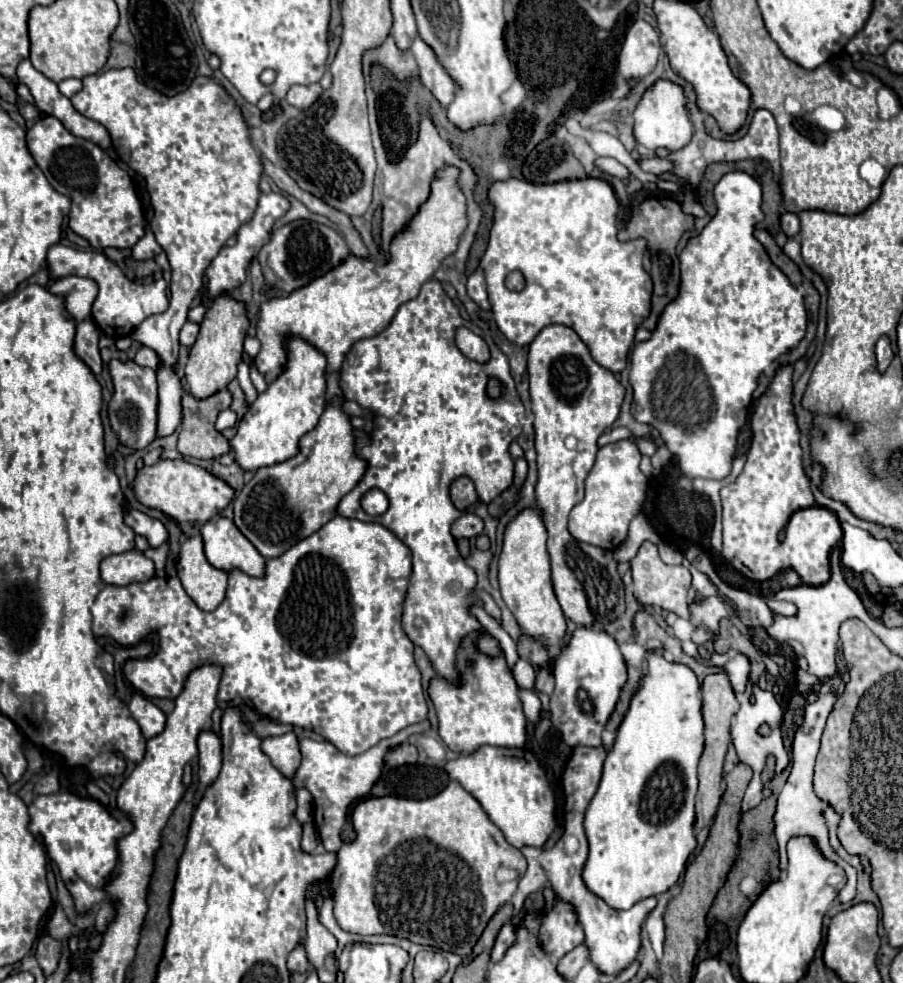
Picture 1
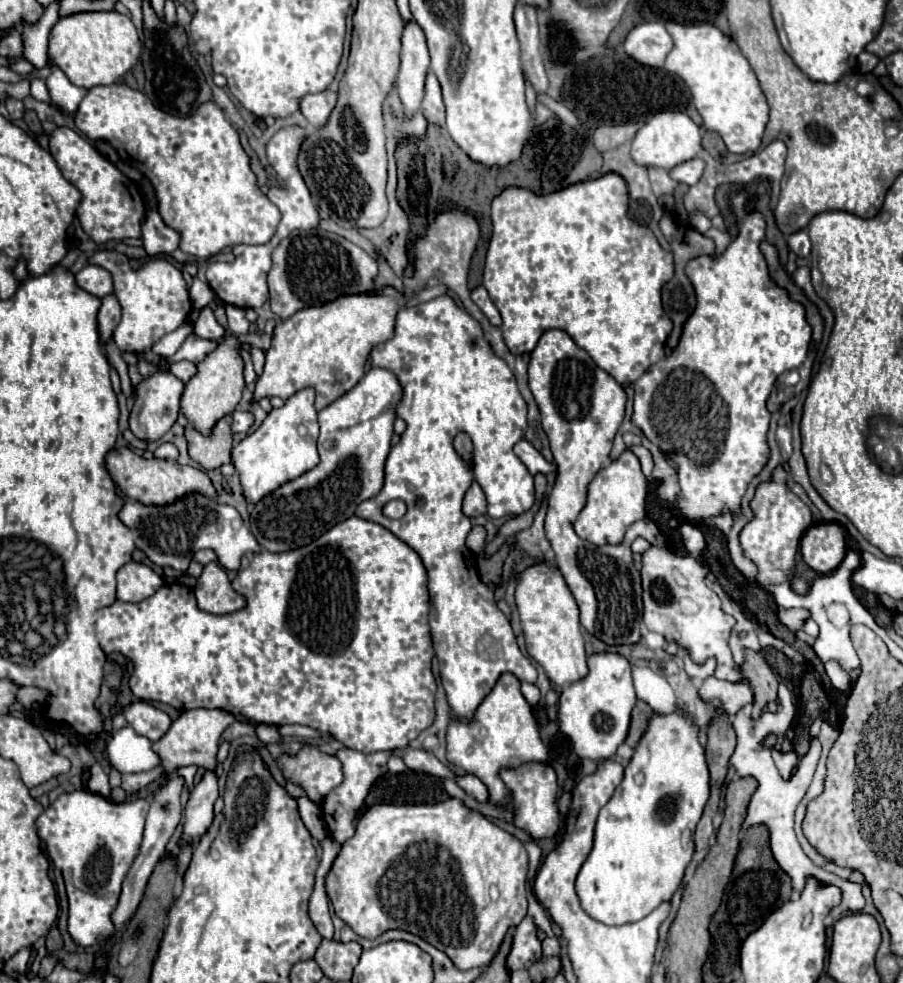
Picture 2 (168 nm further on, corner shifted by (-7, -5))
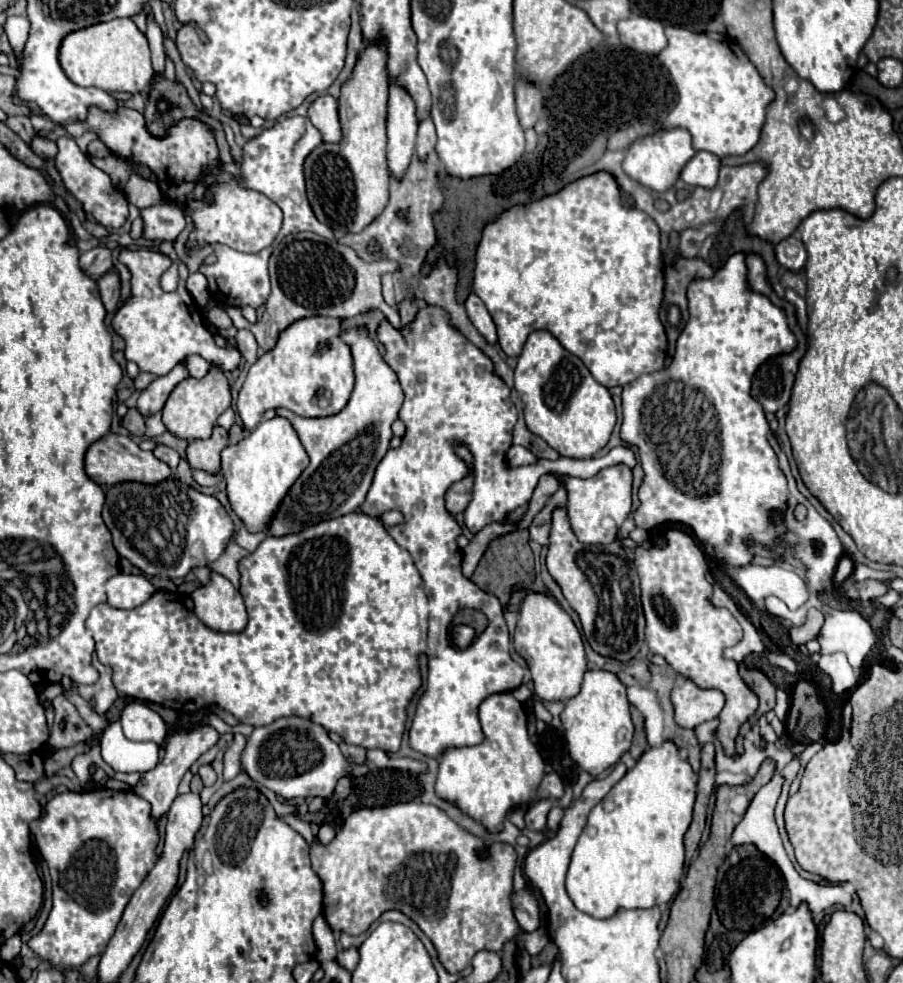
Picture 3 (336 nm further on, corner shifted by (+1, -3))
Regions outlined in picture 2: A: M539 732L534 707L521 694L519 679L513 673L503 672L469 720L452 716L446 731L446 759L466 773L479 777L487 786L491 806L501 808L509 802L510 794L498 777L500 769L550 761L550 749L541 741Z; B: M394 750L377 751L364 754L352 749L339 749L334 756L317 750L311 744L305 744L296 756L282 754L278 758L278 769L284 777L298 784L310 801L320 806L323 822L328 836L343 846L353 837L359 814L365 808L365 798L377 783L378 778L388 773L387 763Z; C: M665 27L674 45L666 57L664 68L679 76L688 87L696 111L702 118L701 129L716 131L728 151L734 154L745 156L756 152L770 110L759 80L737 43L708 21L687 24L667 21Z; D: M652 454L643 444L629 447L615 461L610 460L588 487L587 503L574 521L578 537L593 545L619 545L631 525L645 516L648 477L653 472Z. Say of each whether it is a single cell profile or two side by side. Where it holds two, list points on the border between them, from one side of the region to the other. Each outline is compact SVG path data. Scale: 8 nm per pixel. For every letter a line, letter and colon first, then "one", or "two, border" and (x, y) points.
A: one
B: two, border (334, 755), (341, 766), (342, 780), (322, 799), (319, 805)
C: one
D: two, border (627, 448), (638, 459), (641, 472), (647, 478)

